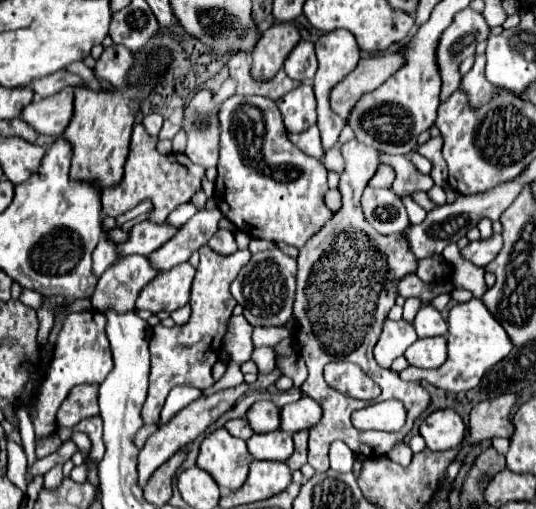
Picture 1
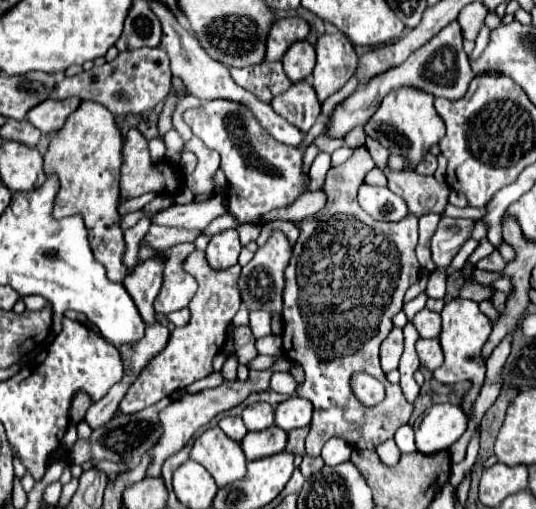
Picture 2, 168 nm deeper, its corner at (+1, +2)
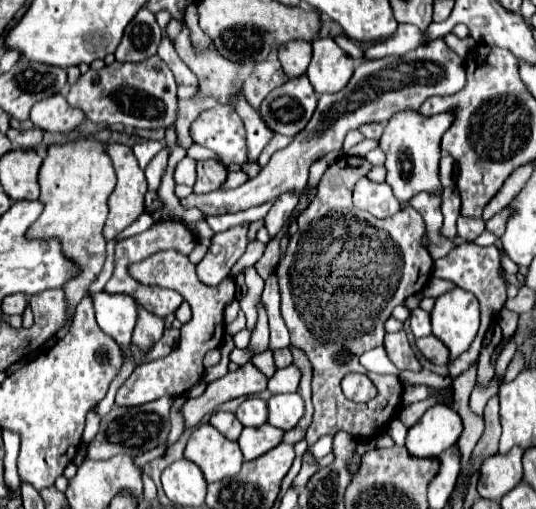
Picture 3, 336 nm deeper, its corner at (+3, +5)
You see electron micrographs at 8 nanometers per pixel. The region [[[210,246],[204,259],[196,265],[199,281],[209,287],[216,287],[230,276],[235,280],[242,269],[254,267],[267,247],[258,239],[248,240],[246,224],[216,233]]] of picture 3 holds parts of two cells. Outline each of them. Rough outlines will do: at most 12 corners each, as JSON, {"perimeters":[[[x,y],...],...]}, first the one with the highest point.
{"perimeters":[[[248,226],[216,233],[196,265],[201,283],[216,287],[245,253]],[[258,239],[248,241],[245,253],[231,268],[236,276],[263,256],[267,245]]]}

